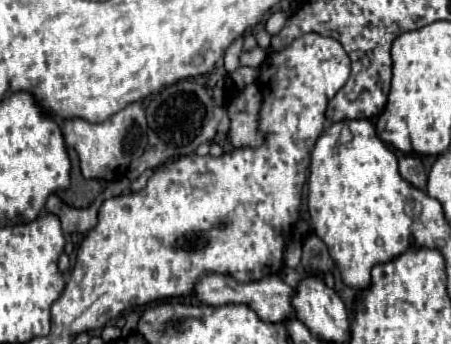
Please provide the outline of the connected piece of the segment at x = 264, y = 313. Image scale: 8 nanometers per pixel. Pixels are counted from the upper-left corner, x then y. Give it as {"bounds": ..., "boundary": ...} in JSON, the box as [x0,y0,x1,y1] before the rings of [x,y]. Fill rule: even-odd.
{"bounds":[194,274,294,322],"boundary":[[[206,274],[198,284],[194,286],[194,296],[210,306],[222,306],[222,304],[246,304],[250,306],[262,320],[268,322],[282,322],[292,314],[292,294],[294,290],[282,282],[278,276],[264,276],[258,282],[236,282],[232,276],[226,274]]]}

